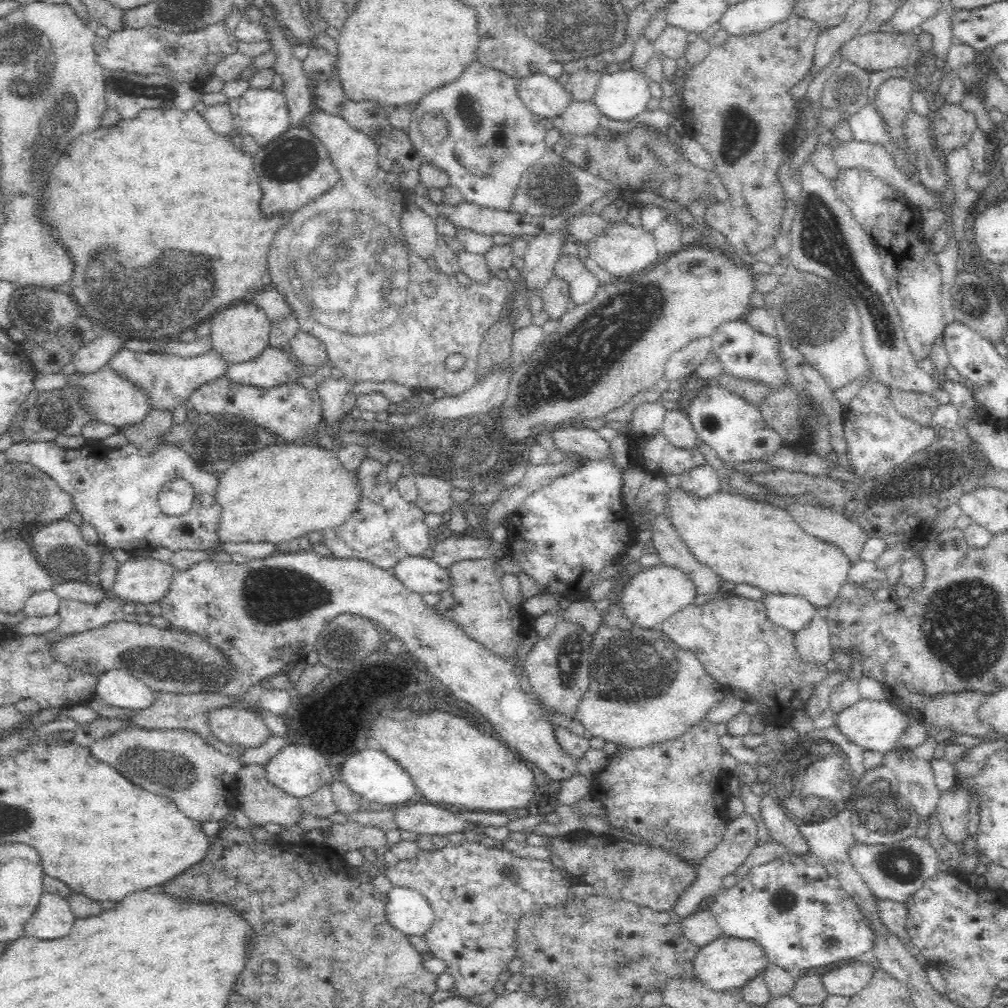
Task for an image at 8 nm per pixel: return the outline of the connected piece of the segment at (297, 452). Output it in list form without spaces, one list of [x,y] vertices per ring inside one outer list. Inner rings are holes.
[[[288,443],[276,446],[266,446],[262,450],[252,451],[249,455],[245,455],[242,460],[236,461],[228,470],[222,472],[219,476],[219,486],[216,487],[216,494],[219,503],[222,505],[220,517],[219,540],[223,543],[241,543],[241,542],[290,542],[294,538],[306,536],[310,532],[322,532],[322,530],[330,530],[330,528],[341,527],[355,512],[359,510],[359,502],[362,500],[362,490],[358,490],[358,486],[363,488],[362,484],[358,484],[358,476],[355,471],[348,472],[340,463],[336,450],[328,450],[314,444],[296,444]]]

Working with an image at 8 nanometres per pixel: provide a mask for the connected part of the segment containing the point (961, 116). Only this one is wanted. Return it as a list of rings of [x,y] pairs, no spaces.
[[[944,103],[929,115],[935,147],[942,156],[954,148],[966,146],[977,129],[974,114],[966,112],[960,103]]]

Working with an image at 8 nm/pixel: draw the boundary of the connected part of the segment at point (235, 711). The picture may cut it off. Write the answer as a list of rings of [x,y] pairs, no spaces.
[[[222,707],[213,710],[208,715],[208,726],[212,734],[214,734],[217,744],[221,747],[228,744],[229,746],[238,745],[243,749],[255,748],[267,742],[272,736],[267,724],[256,712],[242,707]]]

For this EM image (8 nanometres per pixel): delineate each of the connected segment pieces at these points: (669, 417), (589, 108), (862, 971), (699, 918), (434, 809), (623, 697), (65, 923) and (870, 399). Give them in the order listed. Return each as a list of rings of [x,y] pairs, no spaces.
[[[679,407],[666,412],[660,431],[674,446],[685,450],[695,450],[697,447],[699,436]]]
[[[592,100],[572,101],[561,114],[562,130],[578,137],[588,136],[600,127],[601,116],[602,114]]]
[[[852,960],[840,968],[826,972],[821,977],[829,995],[841,994],[851,997],[870,982],[877,970],[878,968],[874,968],[872,964]]]
[[[694,911],[685,916],[681,922],[683,935],[698,947],[706,946],[719,936],[722,936],[720,925],[712,917],[710,911]]]
[[[420,800],[415,804],[399,805],[395,810],[397,828],[418,834],[438,834],[446,836],[452,832],[463,832],[464,828],[474,826],[473,822],[463,816],[454,815],[444,806]]]
[[[602,623],[594,634],[591,649],[589,687],[570,714],[572,720],[584,726],[589,737],[598,736],[606,743],[616,743],[628,748],[642,748],[664,740],[673,740],[702,721],[706,712],[724,696],[720,683],[708,676],[696,656],[668,639],[658,627],[620,629]]]
[[[44,891],[36,910],[24,925],[24,935],[39,938],[40,940],[58,939],[60,936],[66,936],[69,932],[72,932],[73,924],[76,919],[65,897]]]
[[[875,379],[868,381],[858,391],[858,394],[850,400],[849,404],[844,406],[843,429],[845,432],[845,442],[847,443],[847,458],[853,469],[852,473],[855,473],[855,476],[864,478],[864,481],[876,477],[883,478],[885,474],[897,471],[906,460],[910,460],[914,454],[934,444],[934,441],[939,438],[931,426],[922,426],[912,419],[901,416],[895,410],[892,401],[890,401],[888,387]]]

